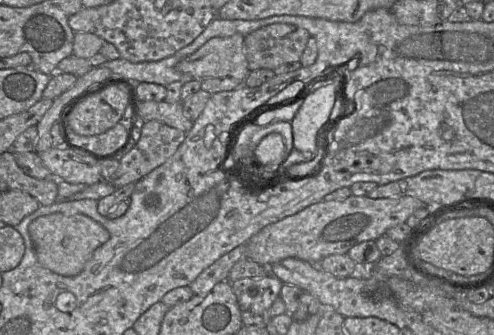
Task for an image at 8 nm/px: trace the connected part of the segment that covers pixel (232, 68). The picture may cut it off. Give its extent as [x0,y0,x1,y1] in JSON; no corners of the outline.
[178,33,249,81]

